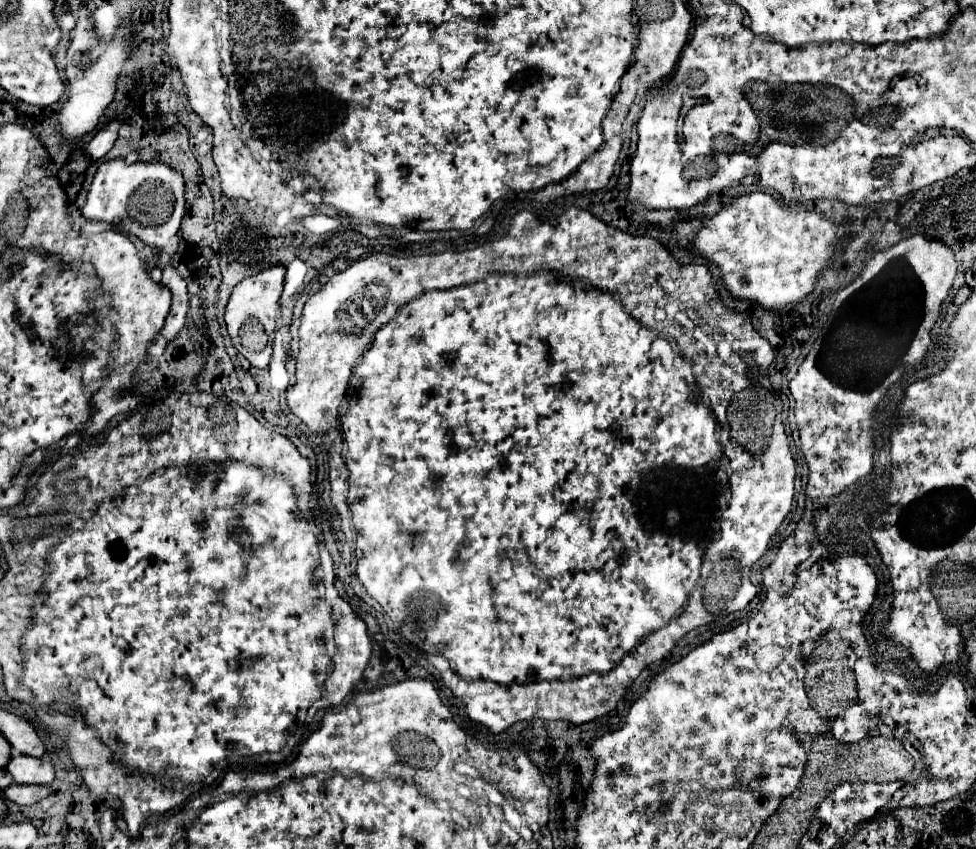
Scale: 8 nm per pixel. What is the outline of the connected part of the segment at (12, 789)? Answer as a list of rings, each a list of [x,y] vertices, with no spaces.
[[[12,783],[10,787],[4,789],[6,797],[8,797],[10,801],[18,803],[18,805],[34,805],[34,803],[38,803],[40,799],[48,797],[50,791],[52,791],[52,789],[50,789],[48,785],[40,787],[40,785],[18,785],[18,783]]]

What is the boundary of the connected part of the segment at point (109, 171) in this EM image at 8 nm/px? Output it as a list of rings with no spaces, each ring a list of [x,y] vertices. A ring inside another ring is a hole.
[[[122,157],[104,161],[90,185],[86,205],[82,209],[82,215],[86,219],[106,221],[114,227],[118,227],[122,233],[136,235],[146,245],[158,247],[162,253],[156,261],[156,265],[164,271],[162,285],[170,287],[172,291],[172,307],[166,317],[166,325],[160,331],[168,341],[172,341],[178,331],[184,327],[184,317],[188,311],[188,291],[186,281],[176,273],[172,267],[172,253],[176,251],[178,239],[172,239],[178,229],[180,221],[186,213],[186,199],[184,199],[184,177],[180,171],[164,165],[164,163],[126,163]],[[128,211],[134,211],[134,221],[128,217]]]

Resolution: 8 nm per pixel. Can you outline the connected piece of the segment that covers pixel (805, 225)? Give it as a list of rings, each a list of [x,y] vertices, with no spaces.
[[[752,193],[736,197],[730,205],[724,205],[718,215],[706,219],[706,225],[694,239],[694,249],[706,259],[714,261],[720,271],[724,285],[734,297],[760,303],[764,309],[792,309],[796,307],[814,287],[820,269],[828,265],[834,251],[830,245],[836,241],[836,225],[820,213],[808,209],[782,207],[774,197],[766,193]]]

